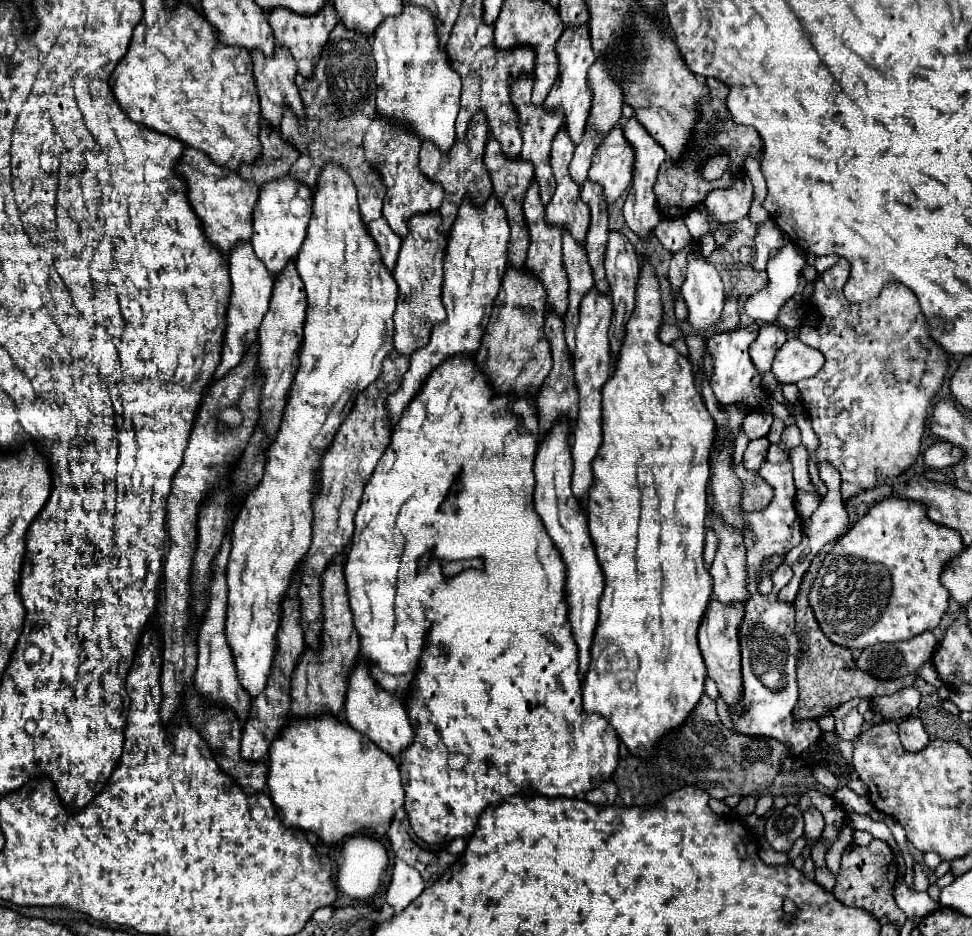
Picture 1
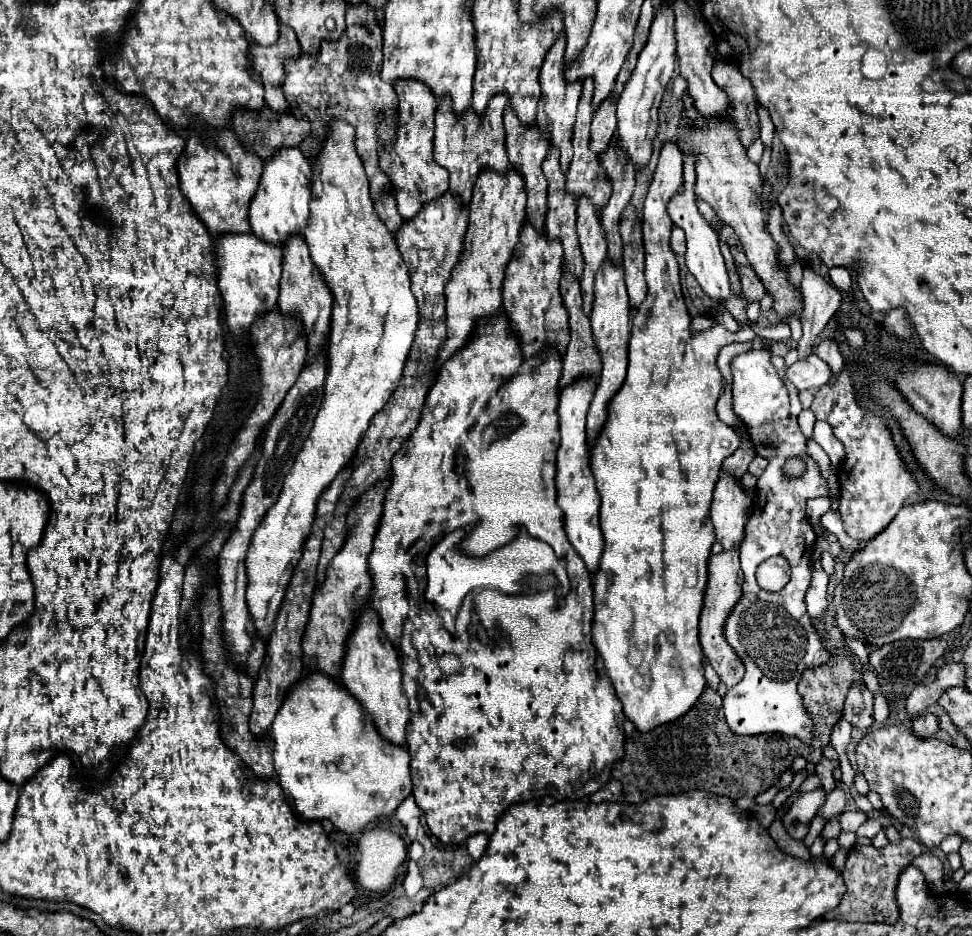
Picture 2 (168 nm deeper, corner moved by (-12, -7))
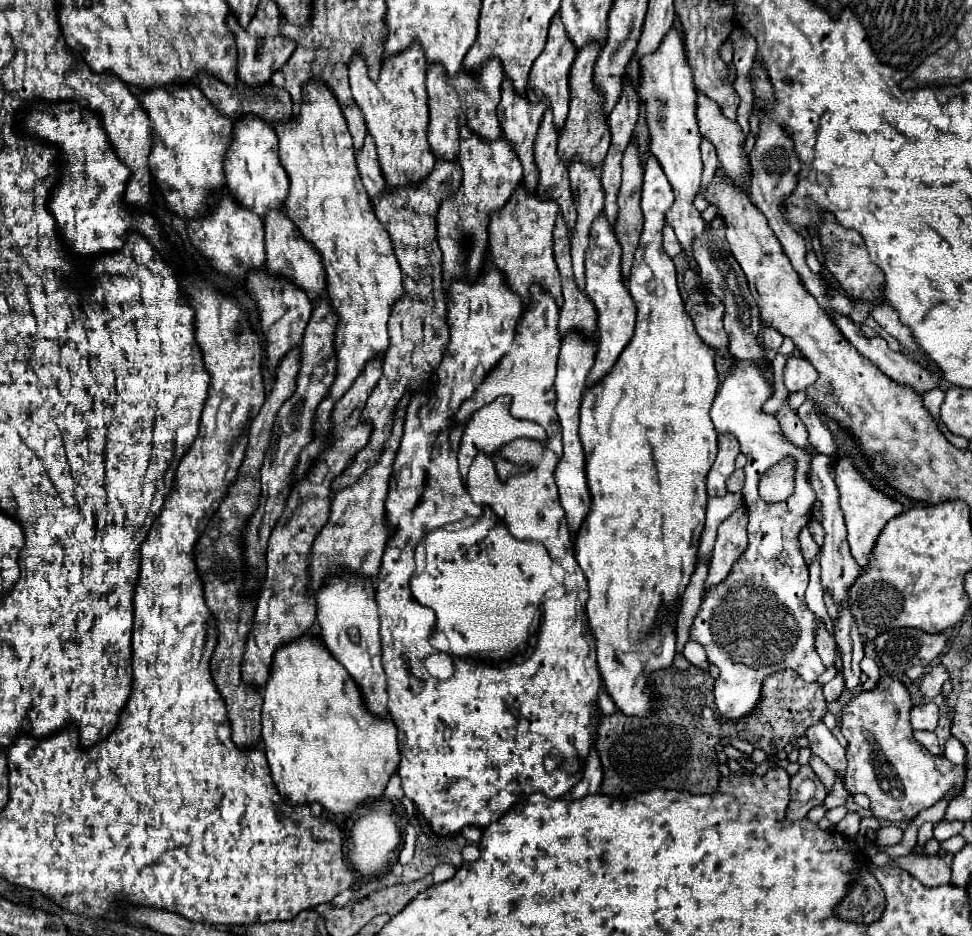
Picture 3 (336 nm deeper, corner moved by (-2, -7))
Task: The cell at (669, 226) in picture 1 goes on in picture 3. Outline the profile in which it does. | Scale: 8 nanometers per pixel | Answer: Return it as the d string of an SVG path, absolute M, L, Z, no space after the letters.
M665 225L665 229L663 229L663 249L667 251L669 257L675 257L675 255L679 255L683 251L681 243L677 241L677 237L673 235L673 229L669 225Z

